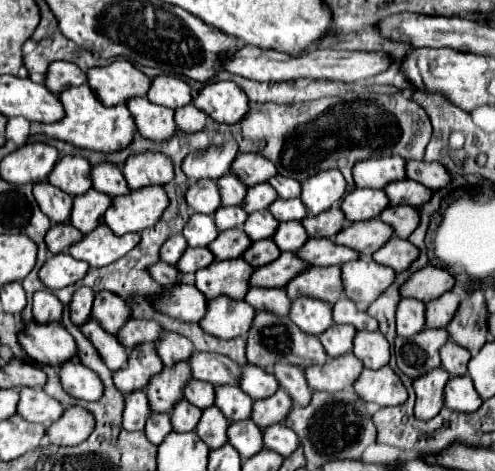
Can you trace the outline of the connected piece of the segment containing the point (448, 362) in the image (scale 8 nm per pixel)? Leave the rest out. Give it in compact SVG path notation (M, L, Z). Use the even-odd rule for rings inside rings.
M448 342L442 352L440 352L440 358L442 358L442 368L446 372L450 372L452 376L464 376L466 374L466 366L468 366L468 360L472 358L472 354L468 352L468 348L462 348L458 346L456 342Z

